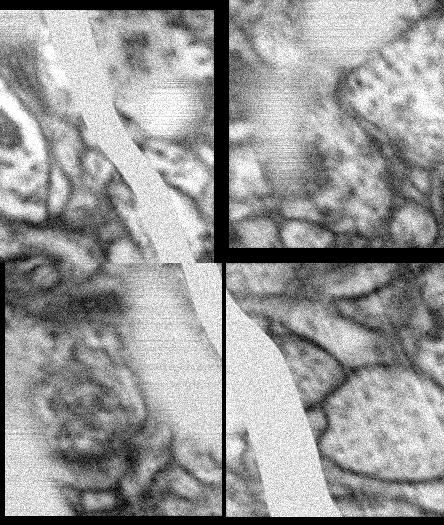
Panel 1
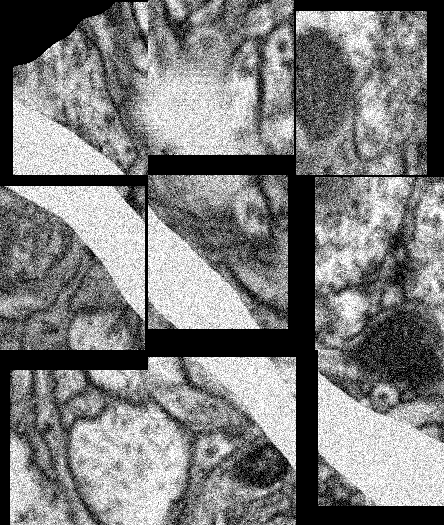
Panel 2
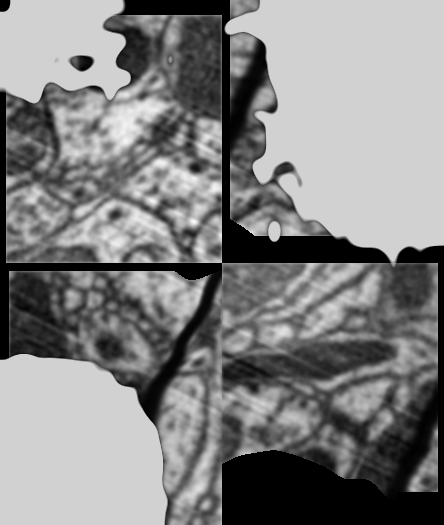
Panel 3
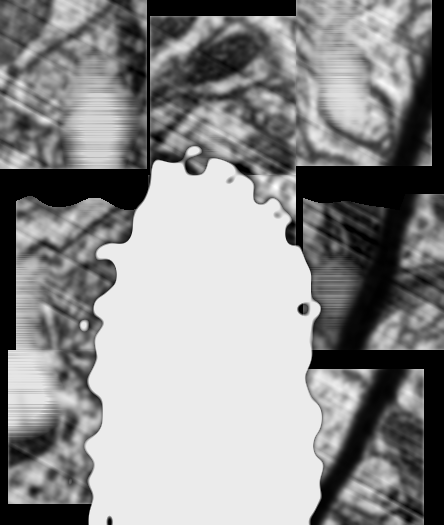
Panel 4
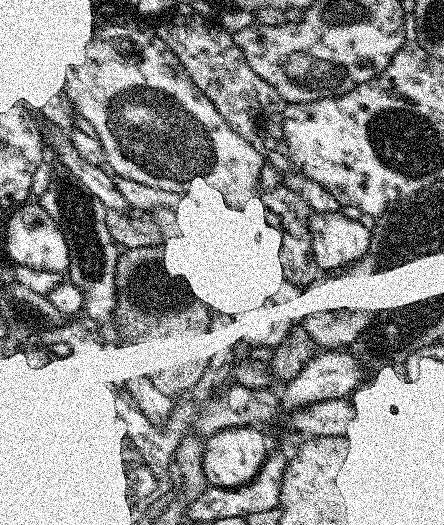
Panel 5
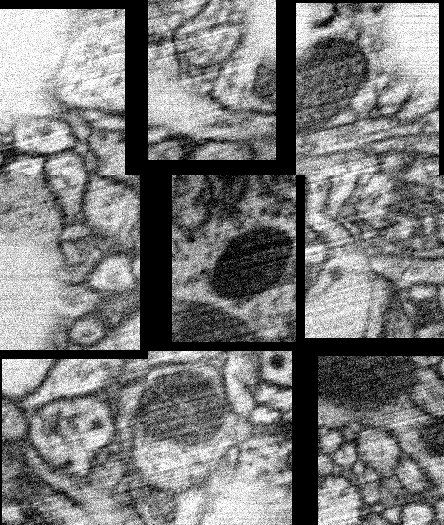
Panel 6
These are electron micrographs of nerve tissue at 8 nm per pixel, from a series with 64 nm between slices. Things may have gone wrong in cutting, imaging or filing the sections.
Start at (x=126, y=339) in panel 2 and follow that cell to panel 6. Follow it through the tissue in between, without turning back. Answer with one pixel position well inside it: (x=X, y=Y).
(x=110, y=209)

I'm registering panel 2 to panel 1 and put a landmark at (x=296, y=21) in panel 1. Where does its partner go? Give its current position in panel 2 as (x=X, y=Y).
(x=408, y=104)

